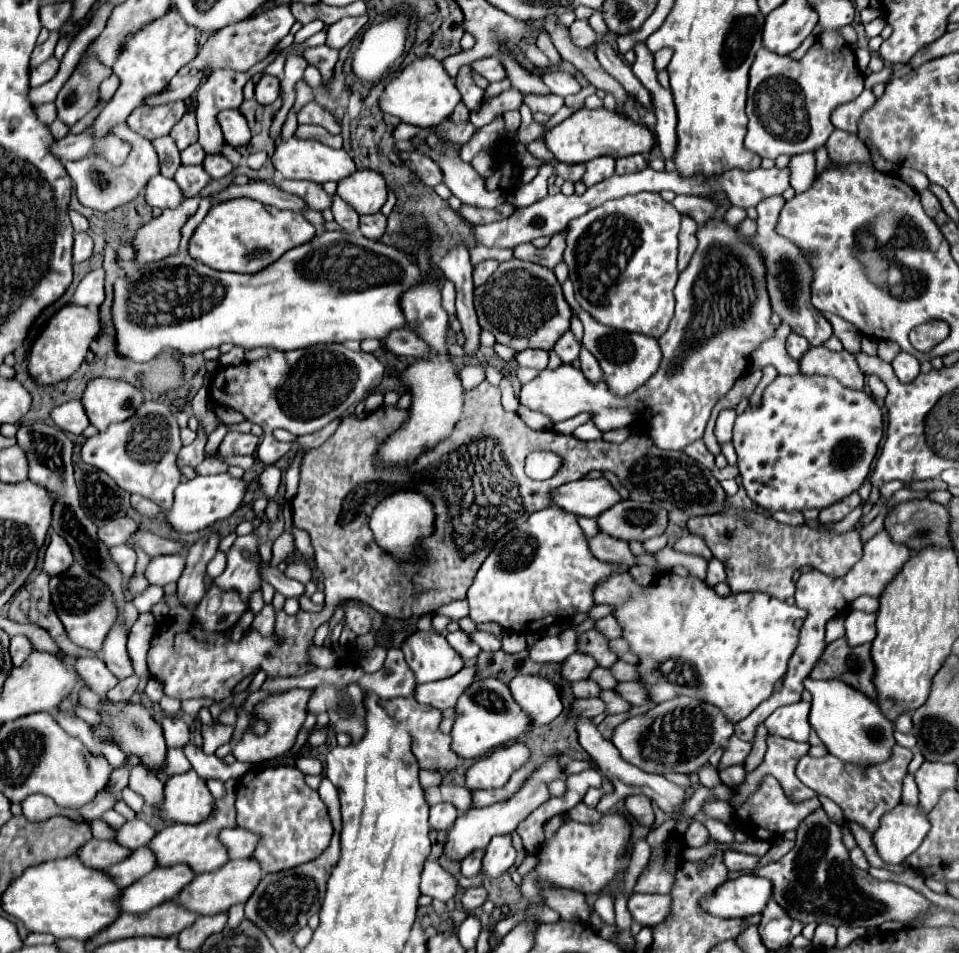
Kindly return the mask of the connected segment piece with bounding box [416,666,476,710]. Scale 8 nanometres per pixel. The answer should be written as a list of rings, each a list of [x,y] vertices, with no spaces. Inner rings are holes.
[[[464,666],[458,674],[450,678],[430,684],[420,684],[420,690],[416,690],[416,700],[440,710],[452,708],[456,700],[462,696],[462,692],[474,682],[474,678],[476,678],[476,666]]]

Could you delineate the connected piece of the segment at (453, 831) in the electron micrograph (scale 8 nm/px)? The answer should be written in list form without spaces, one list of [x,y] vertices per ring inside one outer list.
[[[548,758],[544,764],[540,764],[534,774],[526,780],[526,784],[522,786],[522,790],[518,790],[512,798],[504,800],[504,802],[496,802],[492,806],[486,806],[486,808],[472,808],[464,814],[460,814],[454,822],[454,826],[448,830],[446,834],[446,842],[444,842],[444,856],[450,860],[450,862],[460,862],[464,856],[472,854],[474,850],[478,848],[486,848],[490,838],[494,836],[504,836],[504,834],[510,834],[516,830],[516,826],[532,812],[536,810],[536,806],[540,806],[544,800],[550,798],[548,794],[548,782],[556,780],[556,778],[562,778],[562,766],[556,758]]]

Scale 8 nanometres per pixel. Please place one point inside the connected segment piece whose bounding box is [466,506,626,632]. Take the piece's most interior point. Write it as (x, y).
(542, 572)

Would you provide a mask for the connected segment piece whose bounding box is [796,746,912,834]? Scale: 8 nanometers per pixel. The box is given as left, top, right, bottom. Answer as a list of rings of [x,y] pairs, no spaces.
[[[896,746],[888,762],[882,762],[880,766],[870,766],[868,770],[860,770],[858,766],[840,762],[832,754],[826,754],[824,758],[804,756],[796,766],[796,776],[800,782],[804,782],[804,786],[812,788],[816,794],[836,802],[842,808],[846,822],[856,822],[872,834],[878,830],[882,812],[898,806],[902,798],[902,780],[908,774],[910,760],[912,752],[904,746]]]

